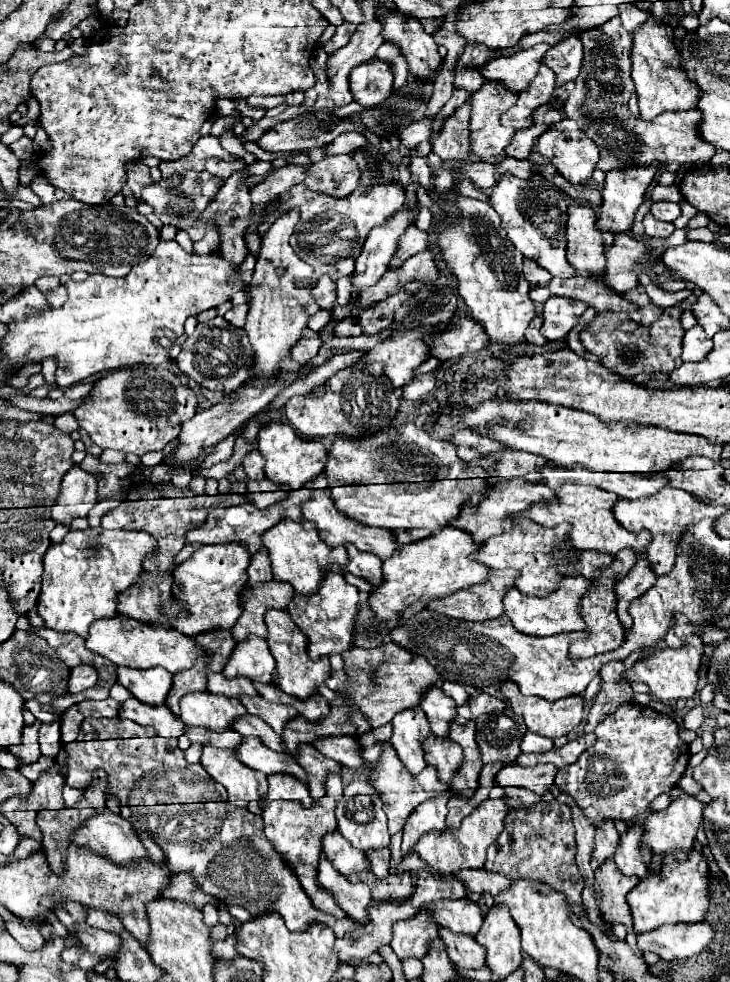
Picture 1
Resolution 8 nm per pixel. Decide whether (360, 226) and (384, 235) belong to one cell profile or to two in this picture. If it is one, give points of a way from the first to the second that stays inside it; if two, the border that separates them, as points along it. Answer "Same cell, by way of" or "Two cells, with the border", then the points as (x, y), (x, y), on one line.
Two cells, with the border (358, 255), (362, 252), (362, 247), (370, 231), (374, 227), (379, 226), (379, 224), (385, 224), (398, 211)

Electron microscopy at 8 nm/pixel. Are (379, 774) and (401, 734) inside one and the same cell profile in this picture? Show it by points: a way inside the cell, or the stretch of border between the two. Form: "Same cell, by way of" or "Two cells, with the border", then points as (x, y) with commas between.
Two cells, with the border (390, 740), (400, 761), (404, 763), (406, 769), (410, 770), (411, 774), (421, 773), (427, 764)

